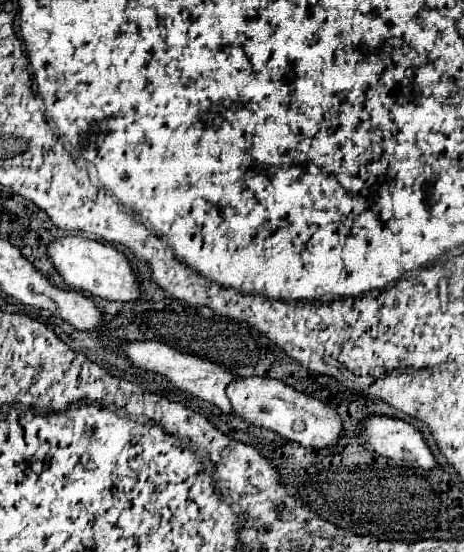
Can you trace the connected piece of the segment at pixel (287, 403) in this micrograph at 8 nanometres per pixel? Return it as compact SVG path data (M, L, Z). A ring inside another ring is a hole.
M238 377L226 387L226 395L232 403L232 415L256 427L266 427L294 443L306 447L328 447L336 445L338 439L344 435L342 421L328 403L312 399L292 389L284 381L270 377Z

